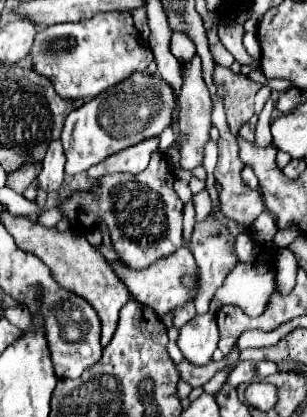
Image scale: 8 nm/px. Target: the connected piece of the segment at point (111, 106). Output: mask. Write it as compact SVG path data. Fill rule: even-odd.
M133 75L133 79L127 79L125 83L119 83L117 87L111 87L109 91L85 101L81 107L69 113L61 133L67 157L65 173L85 173L91 165L97 165L109 155L153 135L161 135L167 125L173 125L169 123L173 107L177 107L173 89L163 79L149 75Z

